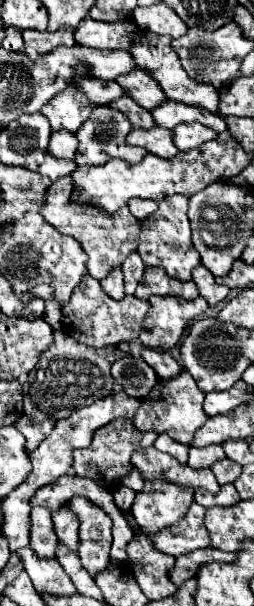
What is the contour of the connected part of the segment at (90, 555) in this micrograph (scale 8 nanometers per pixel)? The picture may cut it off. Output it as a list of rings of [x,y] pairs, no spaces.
[[[82,495],[72,497],[66,505],[80,521],[80,561],[86,571],[96,577],[102,573],[102,569],[106,569],[106,565],[110,565],[112,519]]]

